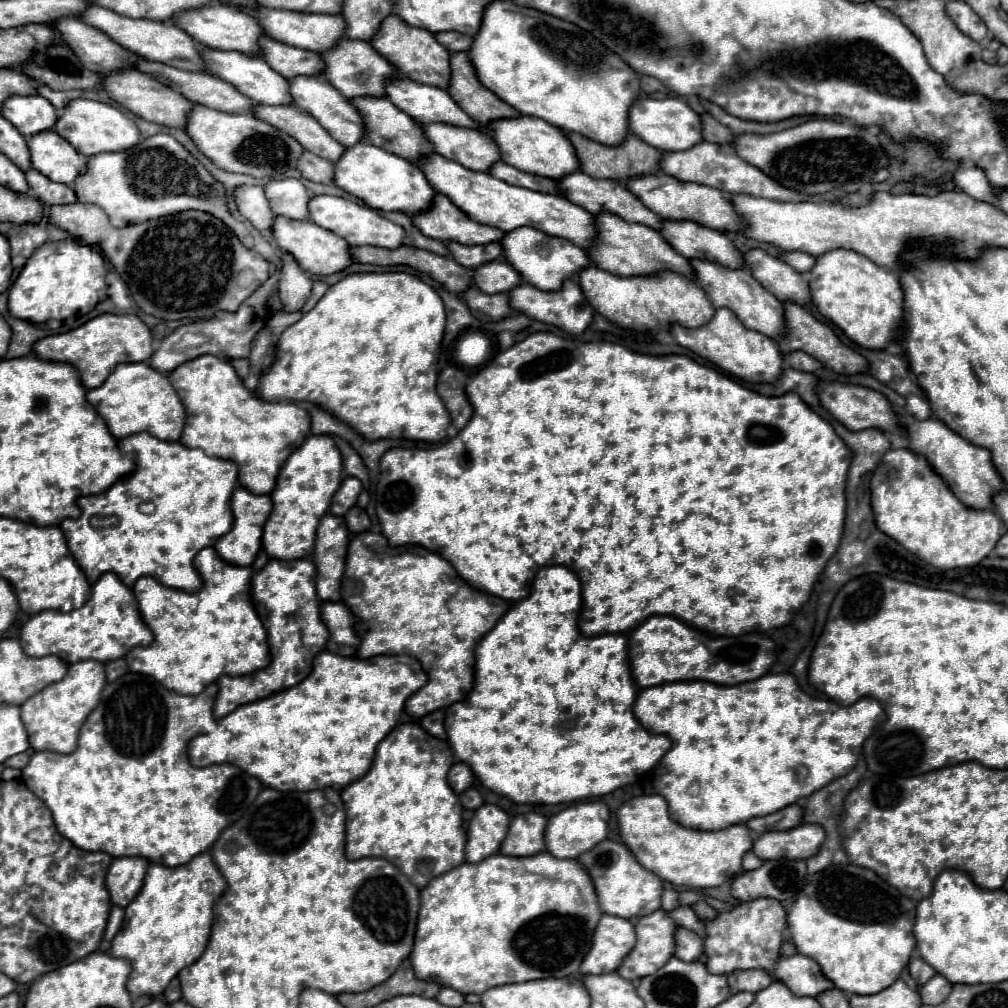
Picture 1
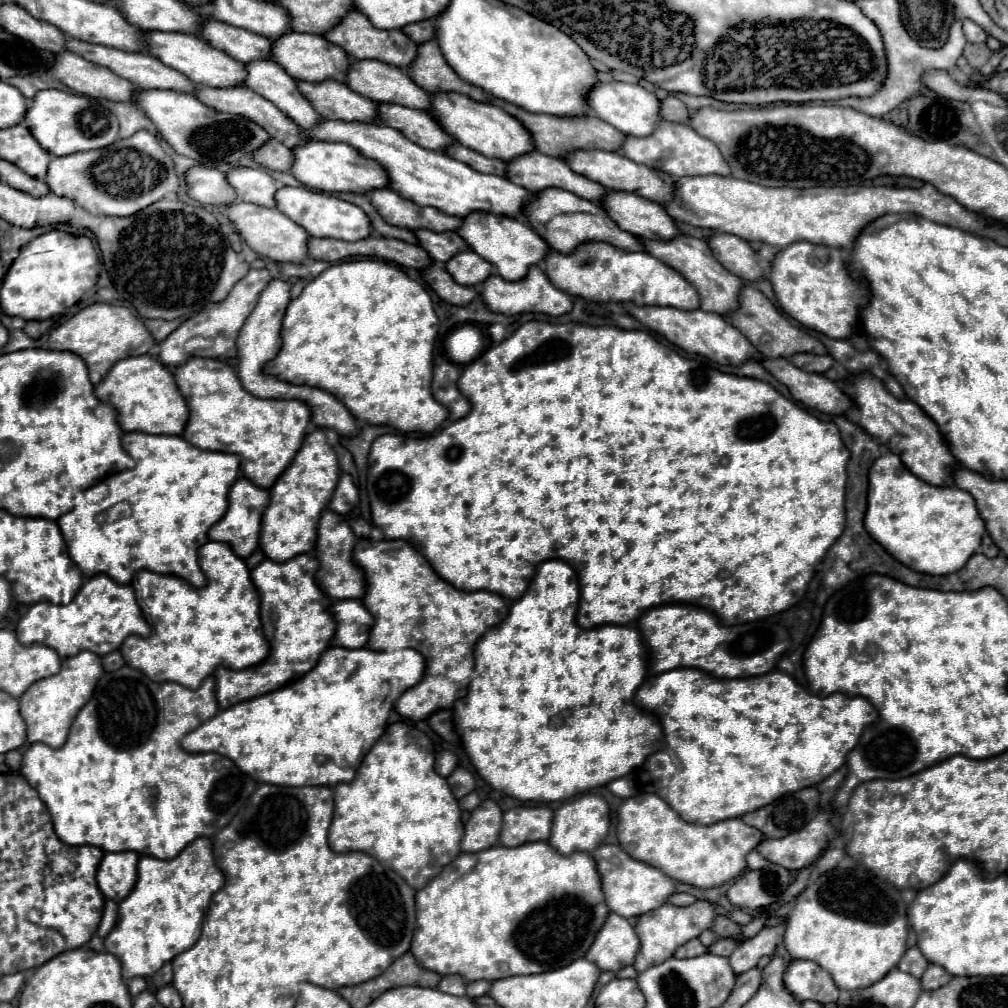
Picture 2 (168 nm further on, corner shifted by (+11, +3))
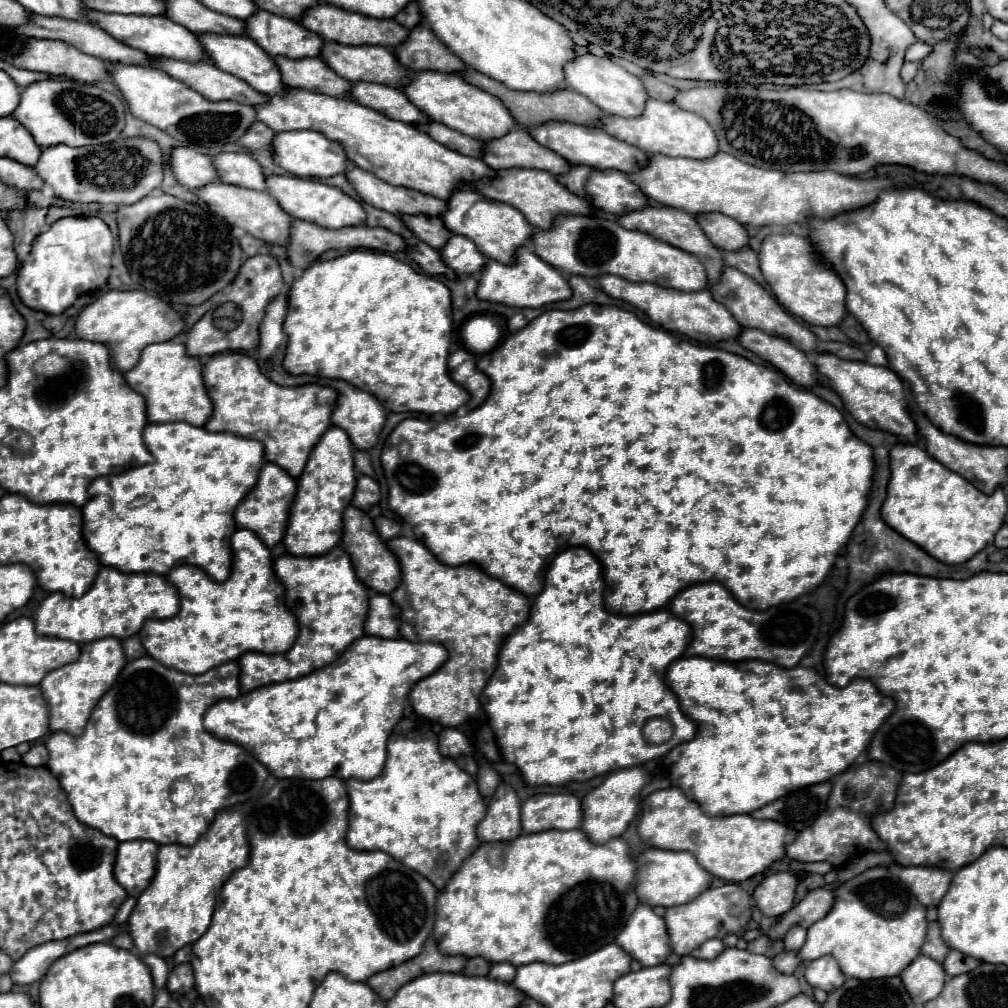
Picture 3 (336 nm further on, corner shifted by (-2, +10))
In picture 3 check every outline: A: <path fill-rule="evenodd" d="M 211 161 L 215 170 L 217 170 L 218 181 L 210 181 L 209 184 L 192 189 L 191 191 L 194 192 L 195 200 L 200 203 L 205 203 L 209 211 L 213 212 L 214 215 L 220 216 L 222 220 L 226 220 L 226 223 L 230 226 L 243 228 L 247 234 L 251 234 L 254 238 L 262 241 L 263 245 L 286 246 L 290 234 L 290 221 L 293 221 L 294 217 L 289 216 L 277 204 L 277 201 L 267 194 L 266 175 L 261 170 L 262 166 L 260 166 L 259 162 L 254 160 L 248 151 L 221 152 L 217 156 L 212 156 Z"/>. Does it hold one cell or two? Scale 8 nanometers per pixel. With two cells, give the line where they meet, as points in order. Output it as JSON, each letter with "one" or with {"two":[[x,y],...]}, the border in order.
{"A":{"two":[[218,181],[242,187],[265,191]]}}

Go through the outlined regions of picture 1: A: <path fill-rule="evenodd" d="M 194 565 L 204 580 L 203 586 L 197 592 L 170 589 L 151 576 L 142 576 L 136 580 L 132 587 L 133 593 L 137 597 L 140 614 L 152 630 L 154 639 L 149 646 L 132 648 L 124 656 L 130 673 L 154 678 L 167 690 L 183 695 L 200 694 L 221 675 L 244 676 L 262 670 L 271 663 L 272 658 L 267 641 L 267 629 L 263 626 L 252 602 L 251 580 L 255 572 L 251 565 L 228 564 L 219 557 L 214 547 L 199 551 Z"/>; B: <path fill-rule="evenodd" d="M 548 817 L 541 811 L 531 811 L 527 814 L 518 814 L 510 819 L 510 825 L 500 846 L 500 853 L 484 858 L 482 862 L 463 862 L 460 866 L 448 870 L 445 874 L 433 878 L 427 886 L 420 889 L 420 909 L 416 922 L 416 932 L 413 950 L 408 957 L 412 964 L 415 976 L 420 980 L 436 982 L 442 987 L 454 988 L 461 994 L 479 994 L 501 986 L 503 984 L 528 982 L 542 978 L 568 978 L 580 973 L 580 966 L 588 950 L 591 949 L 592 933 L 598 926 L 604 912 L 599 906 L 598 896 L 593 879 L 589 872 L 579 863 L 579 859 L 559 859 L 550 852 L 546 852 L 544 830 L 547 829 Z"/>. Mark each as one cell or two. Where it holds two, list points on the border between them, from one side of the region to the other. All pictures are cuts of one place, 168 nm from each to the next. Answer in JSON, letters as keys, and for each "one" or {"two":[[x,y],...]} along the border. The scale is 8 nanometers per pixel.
{"A":"one","B":{"two":[[545,851],[524,856],[500,853]]}}

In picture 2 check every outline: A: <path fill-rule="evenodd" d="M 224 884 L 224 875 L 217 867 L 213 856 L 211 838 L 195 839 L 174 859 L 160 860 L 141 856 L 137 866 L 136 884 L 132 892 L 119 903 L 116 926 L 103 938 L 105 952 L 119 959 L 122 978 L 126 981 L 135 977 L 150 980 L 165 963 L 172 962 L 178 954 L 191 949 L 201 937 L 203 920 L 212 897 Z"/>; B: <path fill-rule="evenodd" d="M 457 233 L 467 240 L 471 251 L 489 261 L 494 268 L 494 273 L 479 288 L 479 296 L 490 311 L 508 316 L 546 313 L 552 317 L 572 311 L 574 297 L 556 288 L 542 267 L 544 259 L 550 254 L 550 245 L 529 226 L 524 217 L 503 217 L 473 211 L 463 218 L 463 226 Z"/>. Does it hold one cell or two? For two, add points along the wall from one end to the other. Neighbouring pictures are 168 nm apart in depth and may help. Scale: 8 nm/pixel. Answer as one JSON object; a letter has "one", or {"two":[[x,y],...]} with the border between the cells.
{"A":"one","B":{"two":[[541,265],[534,264],[522,278],[514,281],[494,273]]}}

